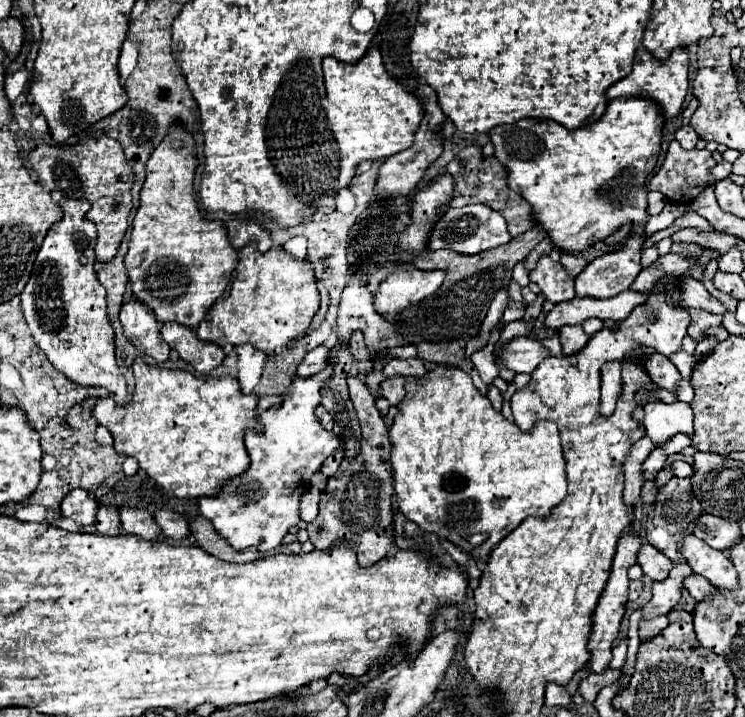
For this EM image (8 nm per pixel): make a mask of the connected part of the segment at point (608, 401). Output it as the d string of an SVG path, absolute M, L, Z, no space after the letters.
M608 362L602 366L602 404L600 410L604 412L604 416L610 416L610 412L614 412L616 400L620 396L620 364L616 362Z

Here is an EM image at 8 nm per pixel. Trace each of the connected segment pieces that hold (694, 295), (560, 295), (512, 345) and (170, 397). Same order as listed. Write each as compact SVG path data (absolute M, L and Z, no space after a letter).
M686 278L686 296L682 298L682 300L686 300L686 306L688 308L702 308L702 310L706 310L706 312L712 312L712 314L720 314L720 316L724 316L728 310L726 310L726 306L718 300L718 298L714 298L704 286L702 286L702 282L698 282L698 280L694 280L694 278Z
M542 256L536 268L530 272L530 282L538 284L540 294L544 294L546 300L552 304L572 300L576 296L574 278L564 272L562 264L552 262L548 256Z
M516 336L506 344L498 346L498 352L494 354L494 362L498 368L510 368L514 372L532 374L546 356L548 350L540 342L526 336Z
M142 358L134 362L132 370L136 378L132 400L126 406L116 406L112 398L104 398L92 410L98 424L106 426L114 436L114 450L118 454L136 458L140 468L170 496L176 498L216 496L220 494L224 482L246 472L246 468L250 466L250 458L246 456L242 436L246 428L258 426L254 416L258 398L254 394L242 394L238 388L238 380L232 376L202 380L186 370L166 370L148 366Z

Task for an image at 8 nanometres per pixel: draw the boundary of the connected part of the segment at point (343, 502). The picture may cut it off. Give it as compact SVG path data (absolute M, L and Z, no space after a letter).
M346 376L350 400L356 408L356 416L362 428L362 446L354 462L342 462L338 472L328 478L326 490L320 496L320 514L308 524L310 542L316 550L326 550L336 540L352 542L358 554L358 564L368 568L382 560L392 548L392 464L390 464L390 438L388 428L374 404L366 386L352 376Z

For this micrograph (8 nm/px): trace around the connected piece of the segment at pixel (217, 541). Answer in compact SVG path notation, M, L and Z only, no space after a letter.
M198 516L192 524L190 530L196 538L196 542L200 544L202 550L206 550L208 554L214 554L216 558L224 560L224 562L234 562L234 564L244 564L244 562L254 562L260 558L260 552L256 548L246 548L246 550L234 550L218 532L216 528L206 522L206 518Z

